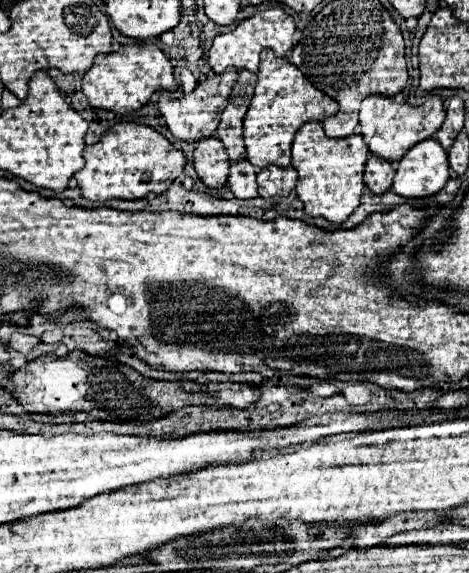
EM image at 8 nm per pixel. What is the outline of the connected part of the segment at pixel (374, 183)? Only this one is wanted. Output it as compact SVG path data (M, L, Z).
M369 156L365 164L365 184L373 194L385 194L387 190L391 190L393 176L395 176L393 164L387 164L377 156Z

